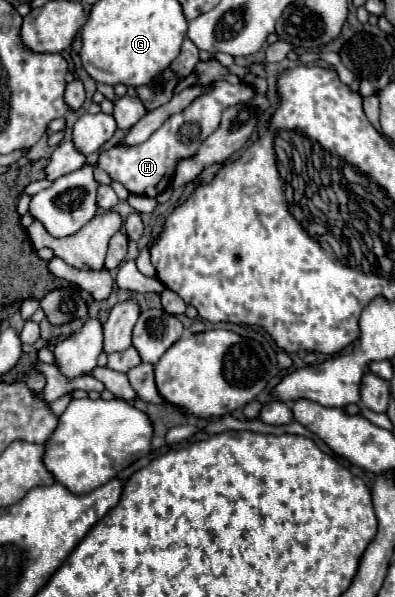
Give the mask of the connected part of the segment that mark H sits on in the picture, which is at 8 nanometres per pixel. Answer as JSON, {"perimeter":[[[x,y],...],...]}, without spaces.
{"perimeter":[[[216,81],[212,93],[202,95],[194,99],[182,113],[170,115],[166,123],[150,135],[148,141],[134,145],[134,147],[110,147],[100,153],[98,167],[104,169],[114,181],[120,181],[130,193],[134,195],[146,195],[146,197],[158,197],[164,189],[168,189],[174,169],[178,161],[194,157],[200,149],[200,145],[218,129],[222,111],[230,105],[238,105],[244,101],[244,97],[254,97],[254,89],[246,85],[244,81],[232,85],[228,81]]]}

